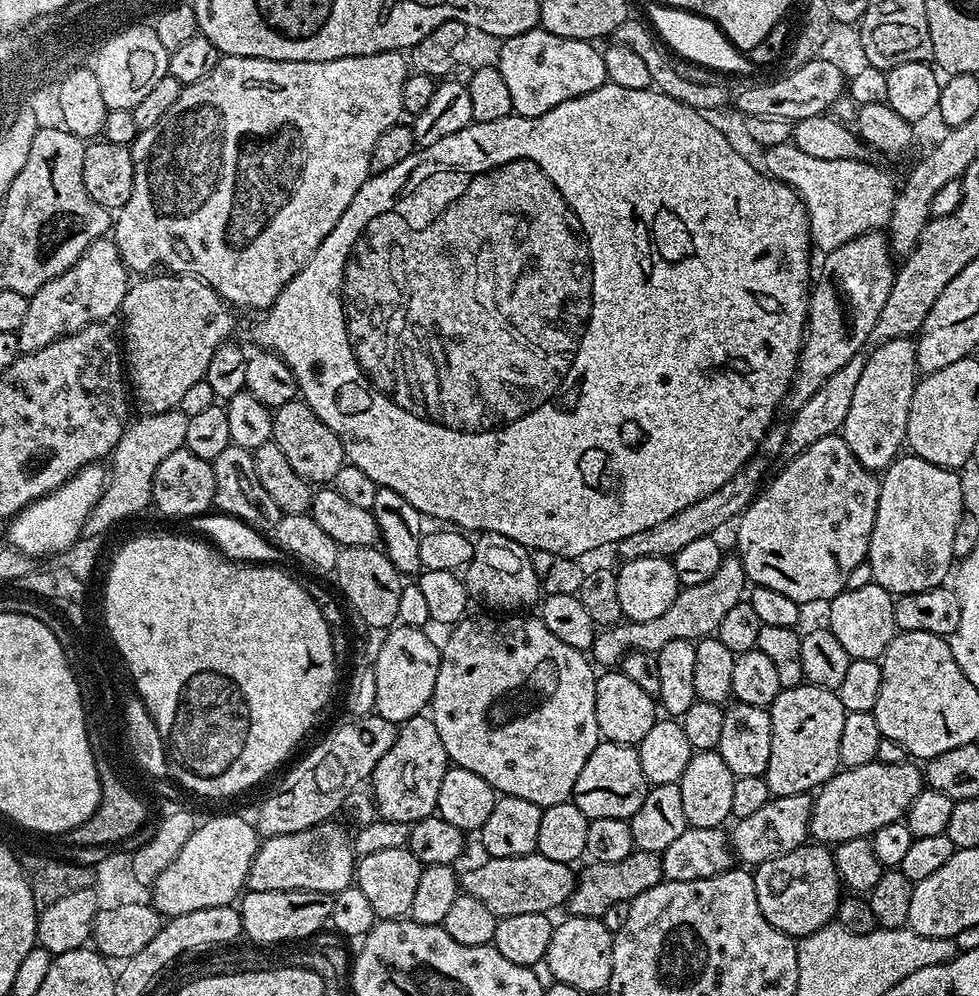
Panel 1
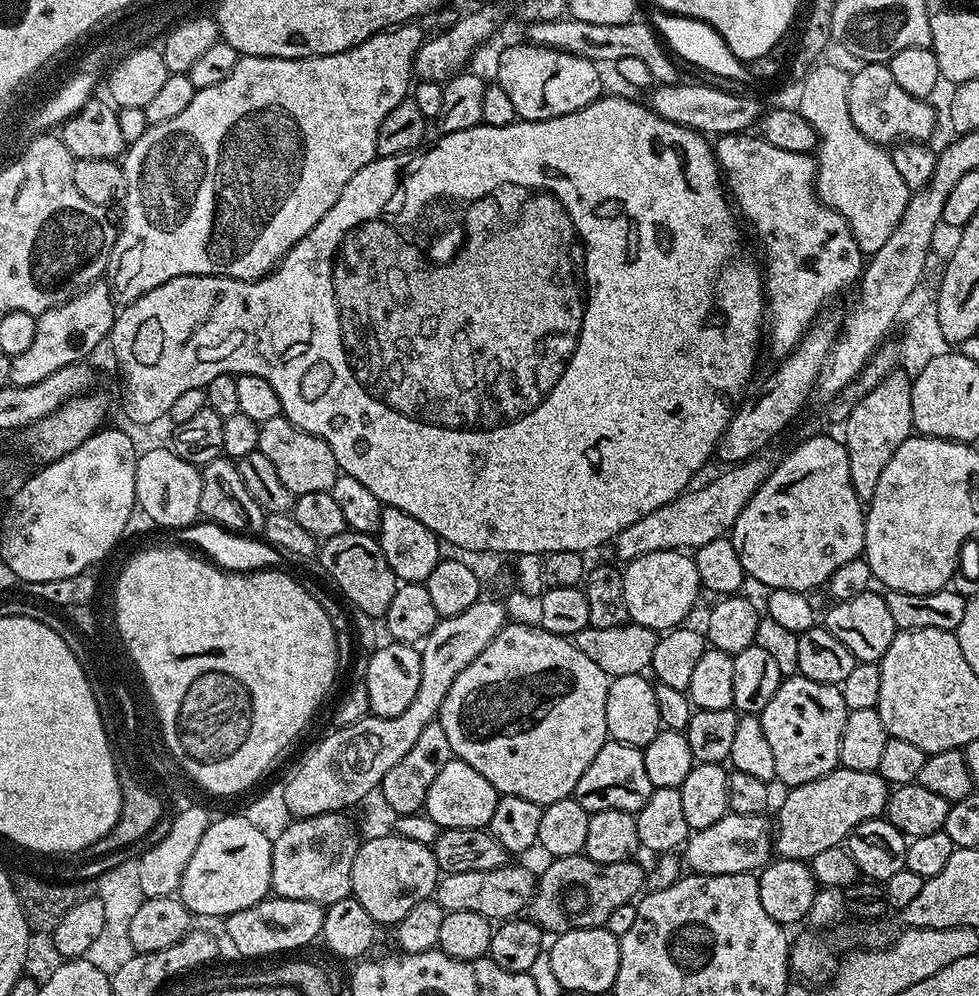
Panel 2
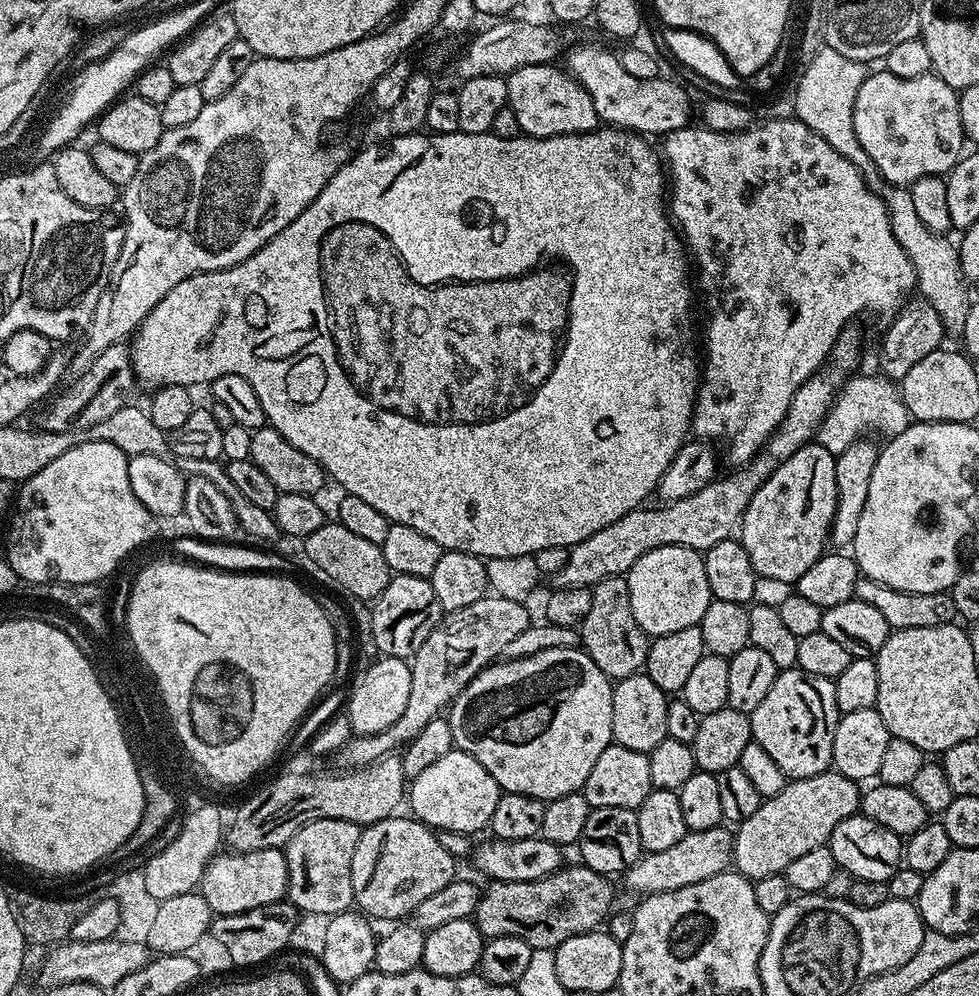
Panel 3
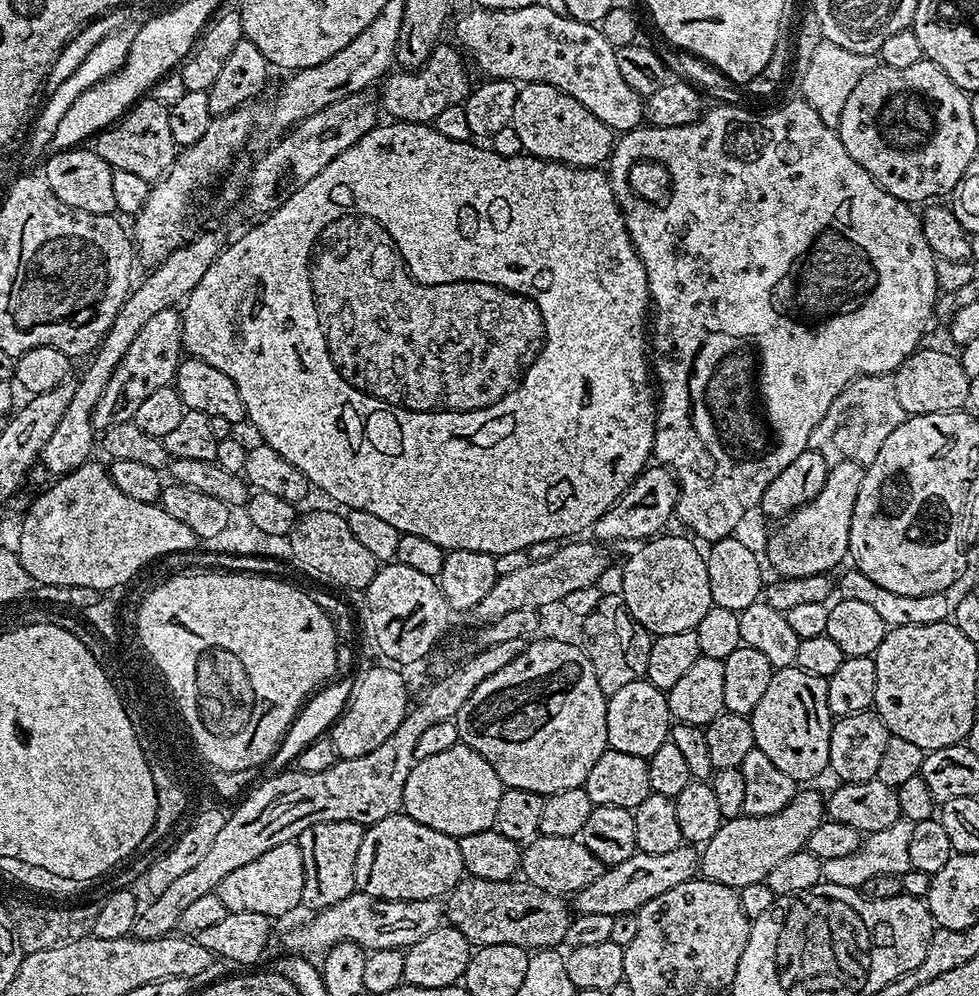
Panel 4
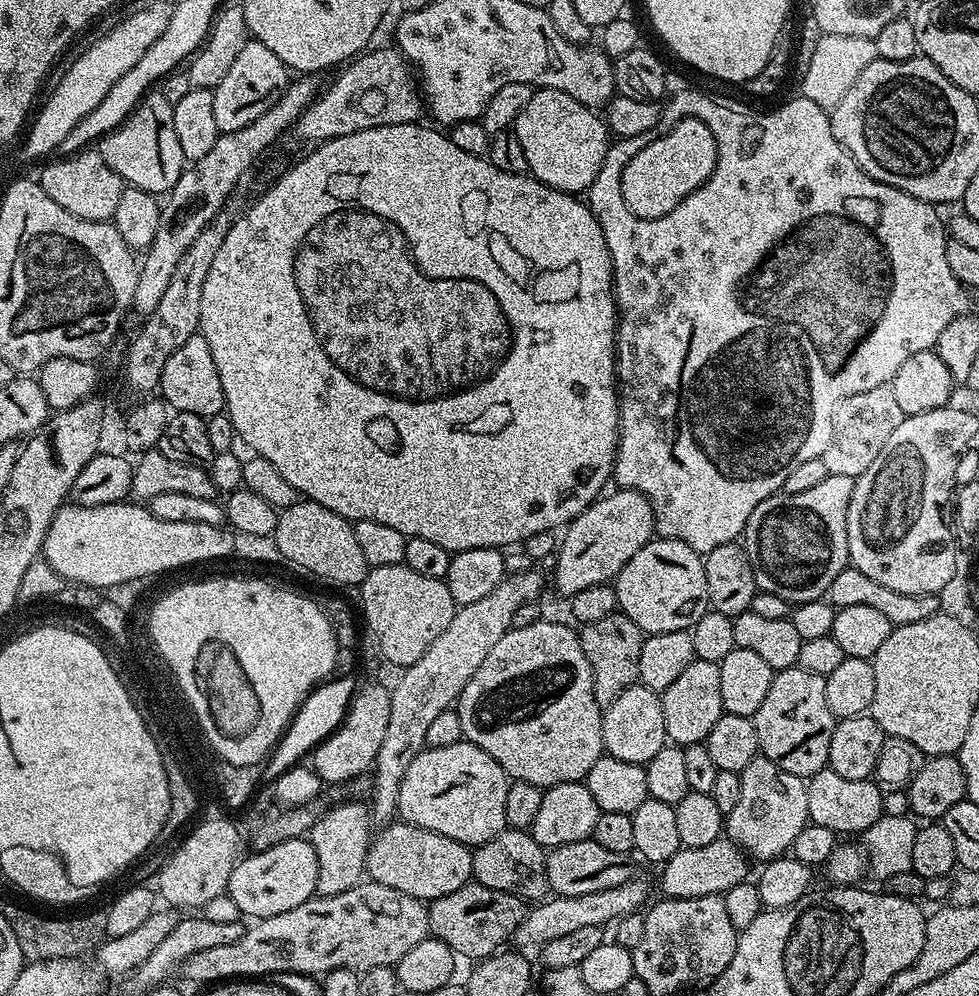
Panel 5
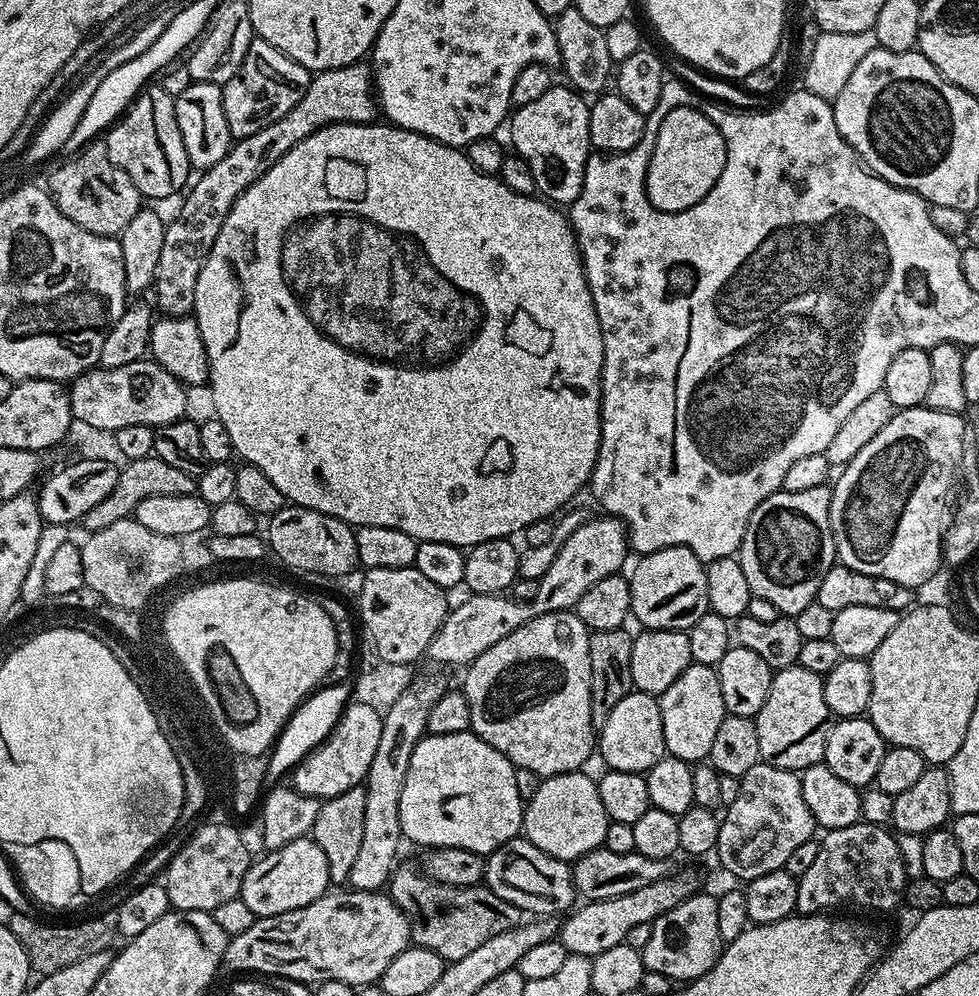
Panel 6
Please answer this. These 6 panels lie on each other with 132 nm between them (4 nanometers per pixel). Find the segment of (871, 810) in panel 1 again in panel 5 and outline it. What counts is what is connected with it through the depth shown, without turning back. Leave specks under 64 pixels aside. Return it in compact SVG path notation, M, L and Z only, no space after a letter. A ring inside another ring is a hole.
M727 838L710 842L710 846L679 848L672 857L662 865L660 888L669 900L674 898L702 898L703 896L720 896L730 886L738 886L749 879L748 864L750 860L740 845L733 844Z

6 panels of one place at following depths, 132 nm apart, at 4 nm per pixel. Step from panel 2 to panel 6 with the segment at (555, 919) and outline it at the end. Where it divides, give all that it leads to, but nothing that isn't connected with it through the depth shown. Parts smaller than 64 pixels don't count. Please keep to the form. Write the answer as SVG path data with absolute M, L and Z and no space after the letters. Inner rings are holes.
M402 864L393 867L392 878L386 885L387 895L400 907L402 914L406 914L412 935L411 943L426 950L434 950L434 954L446 962L466 958L466 954L482 946L482 942L494 938L494 934L502 934L522 923L520 909L506 902L506 898L498 898L498 894L486 886L463 888L457 884L429 882L419 867L416 869Z

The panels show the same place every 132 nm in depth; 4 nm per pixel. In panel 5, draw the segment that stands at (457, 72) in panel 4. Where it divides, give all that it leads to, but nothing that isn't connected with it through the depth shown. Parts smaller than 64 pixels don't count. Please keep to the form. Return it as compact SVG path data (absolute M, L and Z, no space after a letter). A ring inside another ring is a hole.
M395 46L375 48L345 63L335 73L337 76L333 78L332 85L325 92L323 89L312 105L296 119L294 132L304 140L323 142L371 128L414 124L421 119L422 96L408 61Z

